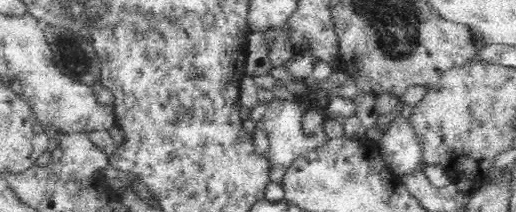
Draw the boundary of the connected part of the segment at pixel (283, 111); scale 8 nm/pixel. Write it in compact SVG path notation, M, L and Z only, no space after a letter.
M274 97L271 102L266 104L264 116L261 119L264 124L264 130L267 132L269 146L266 151L266 157L270 166L281 166L281 168L291 169L294 163L305 156L311 150L323 148L327 146L330 138L325 133L324 125L320 125L315 134L307 136L303 132L303 118L305 112L311 108L311 104L305 102L305 98L297 98L296 100L283 100L283 98Z

